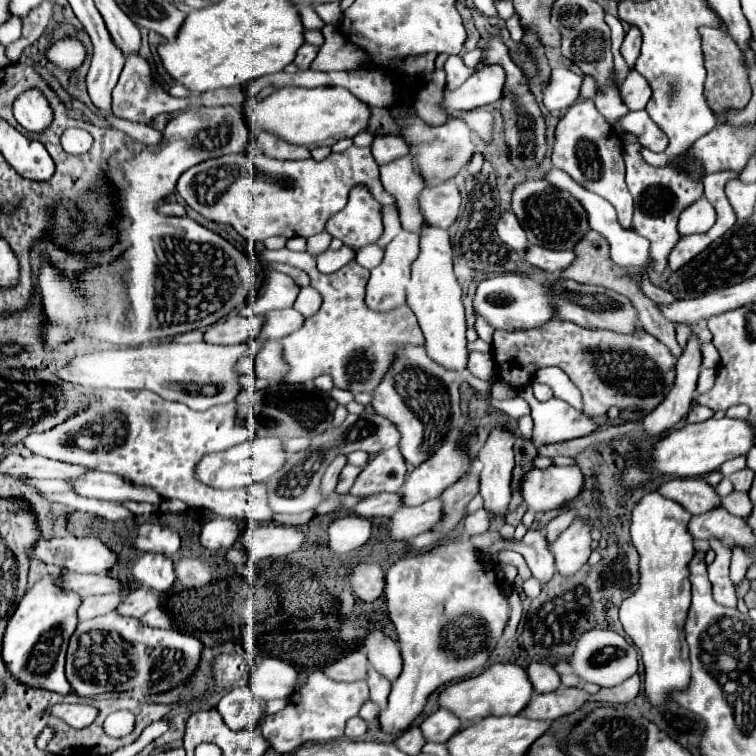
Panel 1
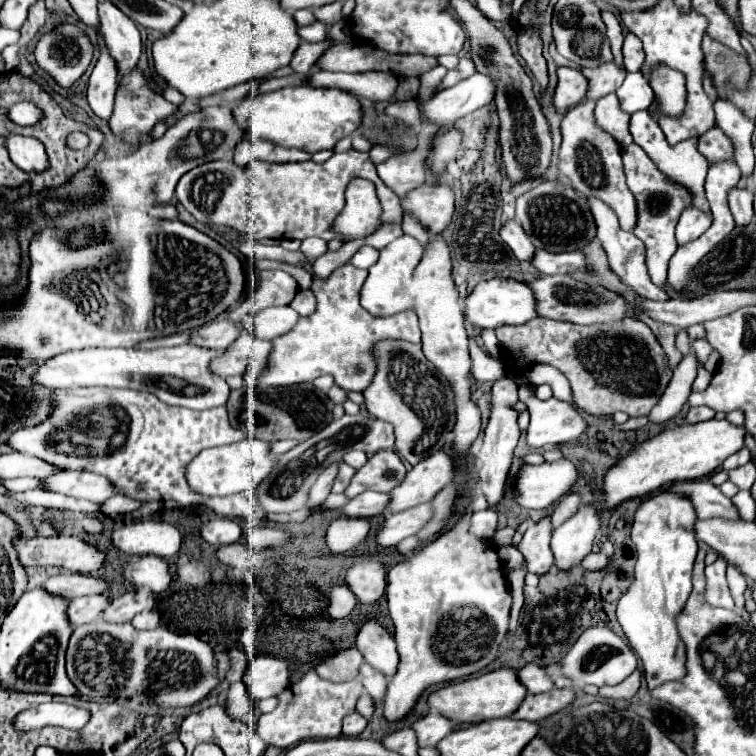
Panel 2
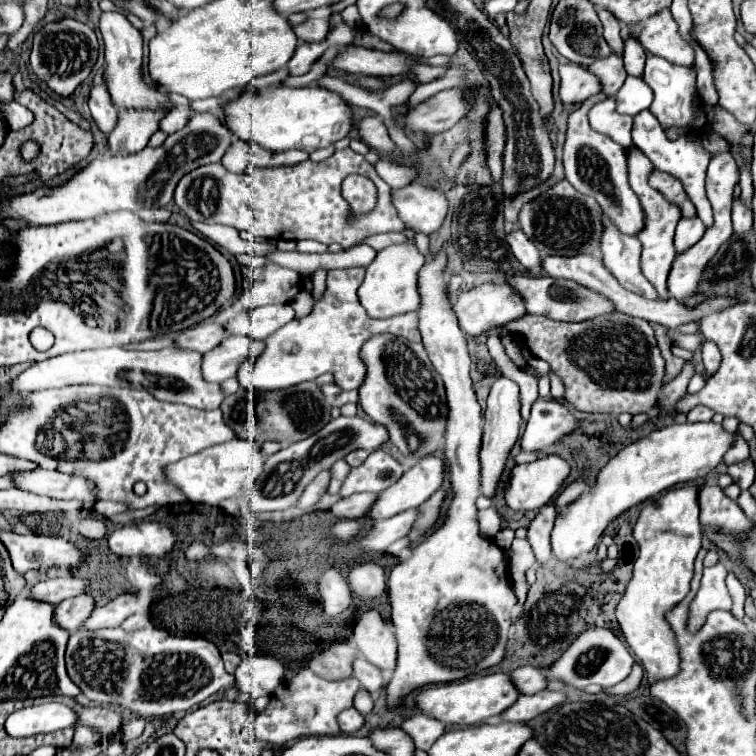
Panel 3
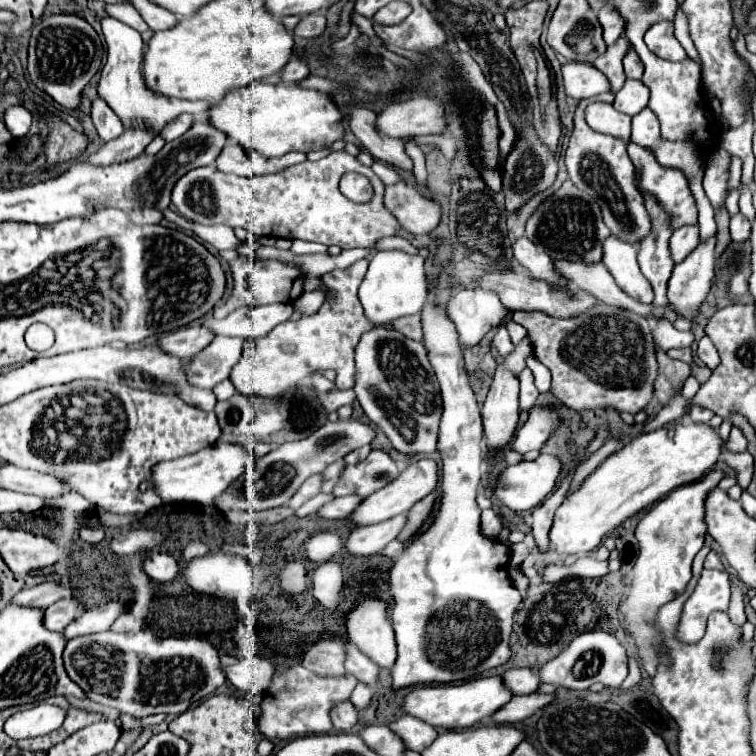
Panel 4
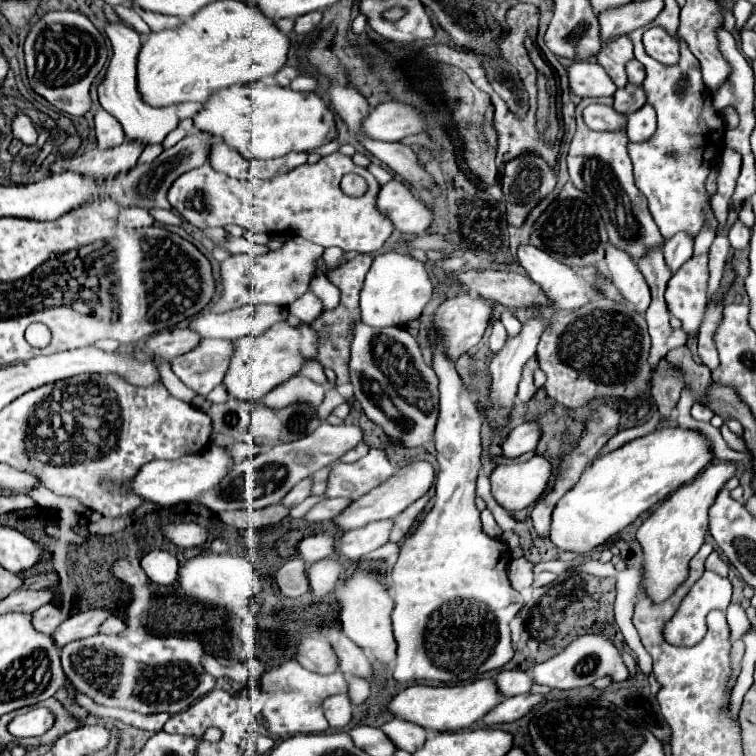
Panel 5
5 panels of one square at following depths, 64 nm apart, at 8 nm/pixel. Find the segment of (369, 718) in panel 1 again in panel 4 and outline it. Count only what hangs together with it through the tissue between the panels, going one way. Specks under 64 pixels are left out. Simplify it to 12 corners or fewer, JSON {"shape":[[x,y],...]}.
{"shape":[[358,684],[350,702],[356,710],[368,708],[372,688]]}

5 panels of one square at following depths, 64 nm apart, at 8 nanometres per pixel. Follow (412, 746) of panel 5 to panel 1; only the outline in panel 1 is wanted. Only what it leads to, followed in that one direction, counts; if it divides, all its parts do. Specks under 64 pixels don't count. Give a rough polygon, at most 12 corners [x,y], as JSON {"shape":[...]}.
{"shape":[[446,708],[420,724],[428,742],[448,742],[462,722]]}

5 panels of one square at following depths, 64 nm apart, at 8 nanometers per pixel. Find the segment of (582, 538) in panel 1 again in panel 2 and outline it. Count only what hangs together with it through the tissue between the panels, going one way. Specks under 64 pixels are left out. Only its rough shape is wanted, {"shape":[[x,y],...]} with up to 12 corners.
{"shape":[[580,506],[554,530],[550,548],[560,570],[592,552],[602,512]]}

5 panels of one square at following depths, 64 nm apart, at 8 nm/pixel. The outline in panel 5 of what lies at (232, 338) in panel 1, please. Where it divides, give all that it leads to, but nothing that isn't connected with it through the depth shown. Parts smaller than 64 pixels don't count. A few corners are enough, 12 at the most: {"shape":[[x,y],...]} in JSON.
{"shape":[[188,326],[158,332],[146,352],[172,360],[188,354],[202,336]]}

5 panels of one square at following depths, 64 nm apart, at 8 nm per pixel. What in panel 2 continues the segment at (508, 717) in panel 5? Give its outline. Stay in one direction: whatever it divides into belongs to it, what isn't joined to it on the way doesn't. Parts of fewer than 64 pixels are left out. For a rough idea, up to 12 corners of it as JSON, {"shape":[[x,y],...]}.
{"shape":[[574,690],[528,694],[512,718],[544,720],[574,702]]}

